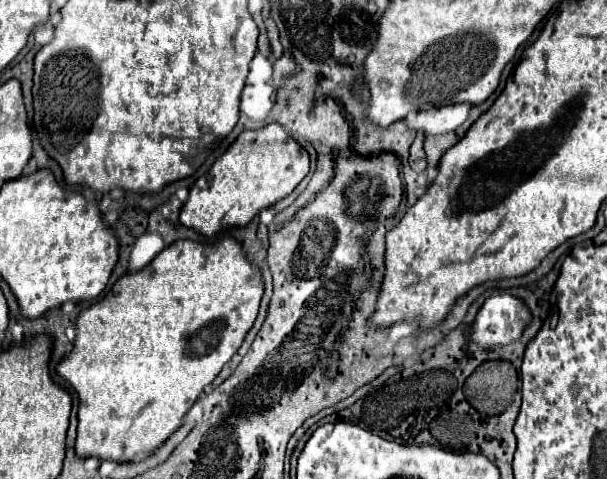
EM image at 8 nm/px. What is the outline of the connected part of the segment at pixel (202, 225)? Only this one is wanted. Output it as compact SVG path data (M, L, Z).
M272 122L260 130L244 130L230 148L190 188L180 222L204 236L214 236L226 226L246 226L262 208L286 198L308 174L310 156L294 138Z

